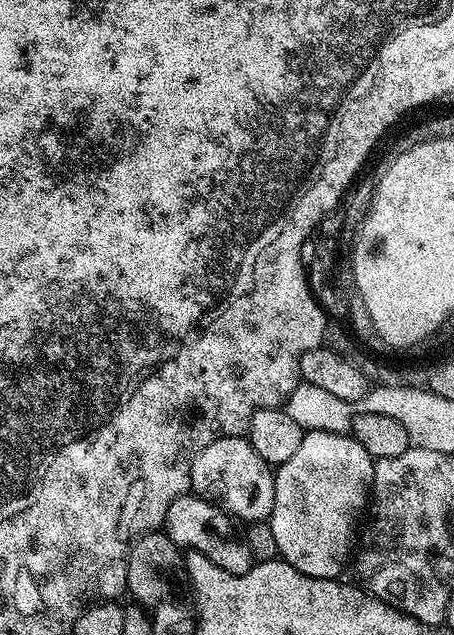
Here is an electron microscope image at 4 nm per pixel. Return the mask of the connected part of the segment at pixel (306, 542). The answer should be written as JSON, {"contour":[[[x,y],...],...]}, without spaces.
{"contour":[[[304,431],[301,447],[293,453],[293,458],[274,469],[275,497],[269,523],[273,530],[273,538],[277,538],[279,556],[306,576],[326,580],[342,577],[343,567],[346,564],[348,567],[352,559],[357,529],[369,504],[374,473],[375,460],[354,436]]]}

